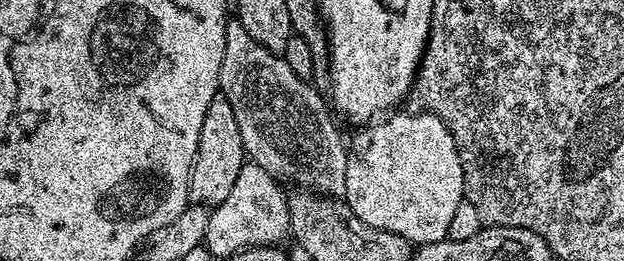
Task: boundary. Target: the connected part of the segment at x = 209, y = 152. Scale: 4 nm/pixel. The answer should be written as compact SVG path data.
M217 96L209 104L209 112L205 112L205 124L201 124L195 162L191 166L188 199L208 208L219 206L221 200L229 196L244 161L241 133L237 128L236 117L233 116L232 105L222 96Z

